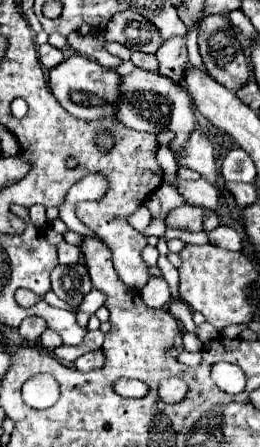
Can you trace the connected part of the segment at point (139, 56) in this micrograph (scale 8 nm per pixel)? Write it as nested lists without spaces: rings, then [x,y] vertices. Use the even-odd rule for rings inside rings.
[[[132,52],[132,64],[148,70],[148,72],[156,72],[158,70],[158,60],[154,54],[144,54],[144,52]]]

